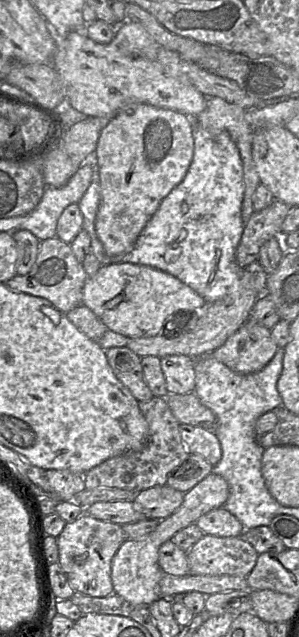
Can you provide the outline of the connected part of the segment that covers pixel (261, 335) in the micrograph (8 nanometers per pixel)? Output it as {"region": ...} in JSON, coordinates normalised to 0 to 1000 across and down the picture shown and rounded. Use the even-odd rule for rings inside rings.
{"region":[[[829,501],[749,542],[696,557],[783,584],[833,587],[880,579],[930,548],[910,532],[906,516]]]}

